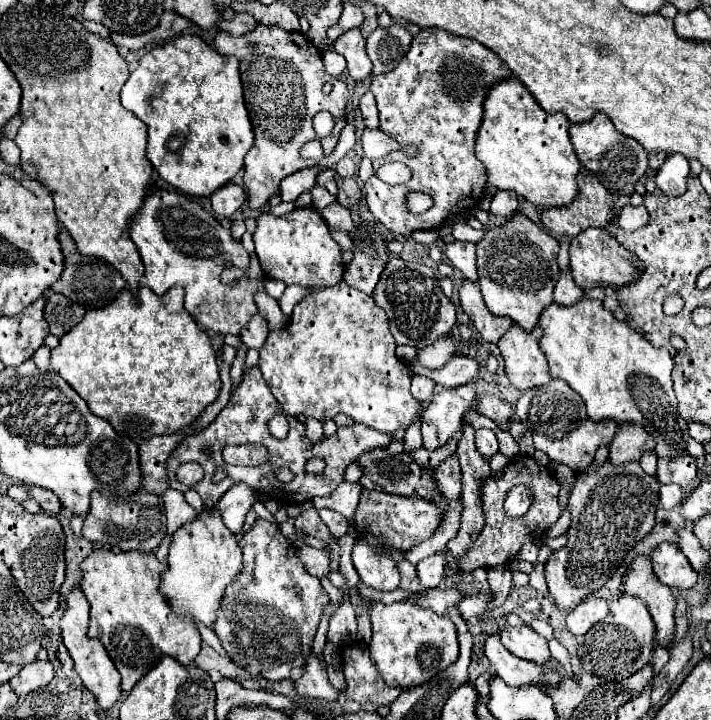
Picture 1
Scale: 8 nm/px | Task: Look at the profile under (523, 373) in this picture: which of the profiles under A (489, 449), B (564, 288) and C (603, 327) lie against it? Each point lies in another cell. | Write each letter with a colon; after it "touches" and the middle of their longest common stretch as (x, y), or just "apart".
A: apart
B: apart
C: touches (542, 350)

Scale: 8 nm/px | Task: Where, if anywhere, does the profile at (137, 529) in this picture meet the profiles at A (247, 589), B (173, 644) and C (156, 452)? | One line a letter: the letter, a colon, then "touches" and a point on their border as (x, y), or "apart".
A: apart
B: touches (126, 550)
C: touches (153, 492)

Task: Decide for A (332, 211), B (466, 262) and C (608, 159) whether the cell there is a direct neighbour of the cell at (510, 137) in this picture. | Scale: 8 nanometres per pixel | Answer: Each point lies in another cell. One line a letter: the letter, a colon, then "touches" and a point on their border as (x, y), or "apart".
A: apart
B: apart
C: touches (573, 148)

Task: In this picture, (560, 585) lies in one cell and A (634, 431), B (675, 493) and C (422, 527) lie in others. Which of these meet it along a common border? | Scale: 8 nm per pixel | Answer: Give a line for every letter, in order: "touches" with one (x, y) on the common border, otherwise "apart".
A: touches (622, 463)
B: touches (658, 495)
C: apart

